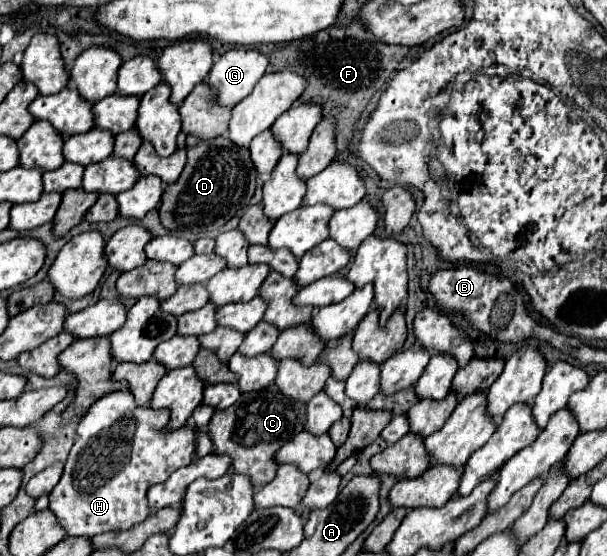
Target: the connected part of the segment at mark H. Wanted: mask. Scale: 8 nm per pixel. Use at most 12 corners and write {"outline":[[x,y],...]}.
{"outline":[[113,391],[81,417],[49,509],[125,531],[195,457],[197,427]]}

